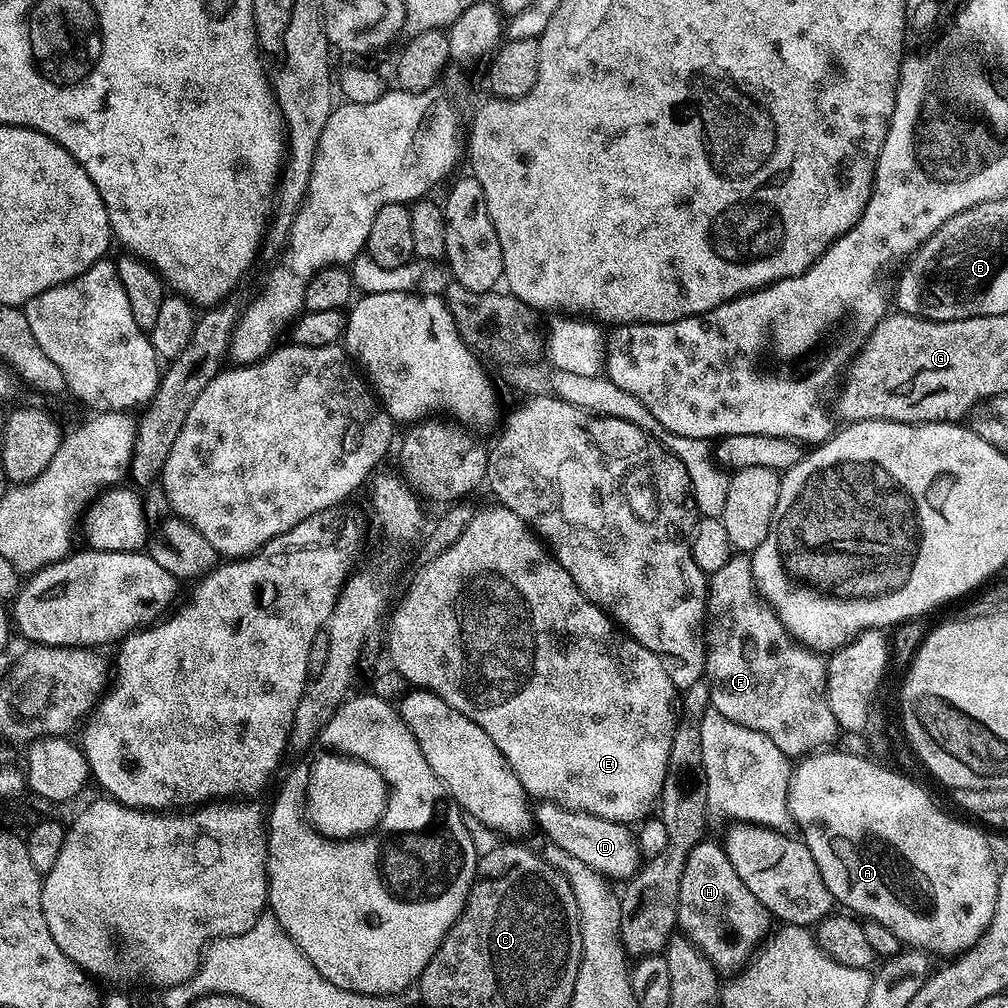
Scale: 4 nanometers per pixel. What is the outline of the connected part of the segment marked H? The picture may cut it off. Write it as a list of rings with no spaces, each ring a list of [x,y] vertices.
[[[702,842],[702,852],[690,851],[682,872],[676,923],[683,936],[716,967],[717,973],[725,974],[724,972],[735,973],[743,969],[751,961],[757,949],[765,943],[769,935],[768,927],[774,924],[774,920],[769,916],[766,906],[762,906],[762,902],[758,902],[758,898],[750,894],[746,882],[738,878],[738,870],[734,870],[723,847],[719,843]]]

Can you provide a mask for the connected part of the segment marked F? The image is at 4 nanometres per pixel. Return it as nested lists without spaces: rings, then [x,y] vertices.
[[[734,554],[722,570],[708,576],[708,610],[704,630],[706,666],[704,680],[709,686],[711,711],[738,722],[750,730],[758,730],[789,758],[803,758],[821,750],[828,750],[842,729],[828,701],[828,666],[823,655],[793,641],[775,612],[758,597],[752,582],[752,558],[748,554]]]

